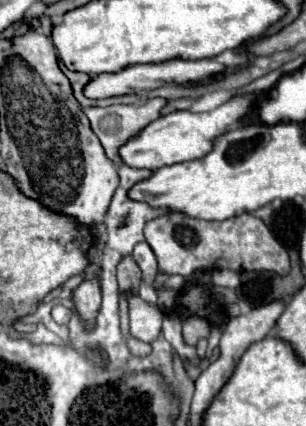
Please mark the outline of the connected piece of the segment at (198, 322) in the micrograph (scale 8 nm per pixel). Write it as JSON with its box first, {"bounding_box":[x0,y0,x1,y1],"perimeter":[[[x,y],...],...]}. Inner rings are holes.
{"bounding_box":[182,316,212,346],"perimeter":[[[192,316],[192,318],[188,318],[188,322],[184,322],[184,326],[182,326],[182,338],[184,338],[186,344],[196,346],[196,342],[198,342],[200,338],[210,336],[210,330],[212,330],[212,326],[210,326],[210,322],[208,322],[206,318],[202,318],[202,316]]]}

